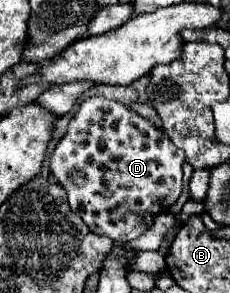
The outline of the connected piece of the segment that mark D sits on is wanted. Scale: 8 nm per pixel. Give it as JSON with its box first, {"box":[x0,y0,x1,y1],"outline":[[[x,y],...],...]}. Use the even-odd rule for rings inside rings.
{"box":[50,96,184,242],"outline":[[[92,96],[82,100],[68,124],[64,138],[56,144],[50,156],[50,172],[66,190],[70,210],[80,214],[92,234],[108,236],[114,242],[130,242],[154,224],[154,216],[168,212],[168,208],[178,200],[184,188],[184,162],[184,152],[172,146],[172,140],[150,120],[116,100]]]}

